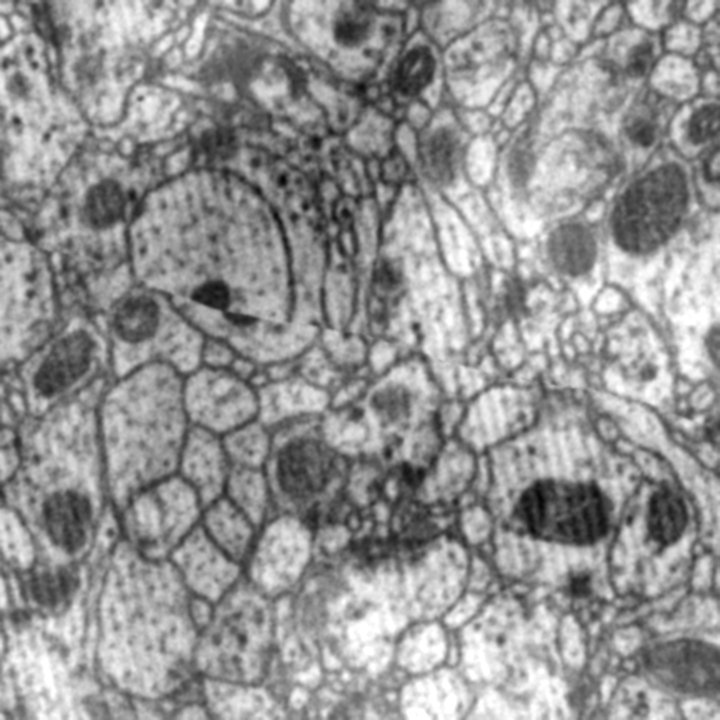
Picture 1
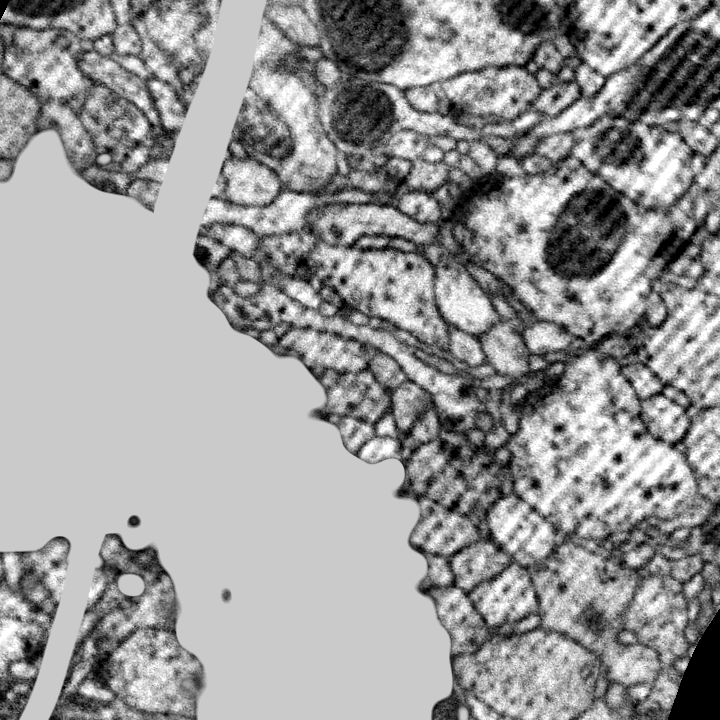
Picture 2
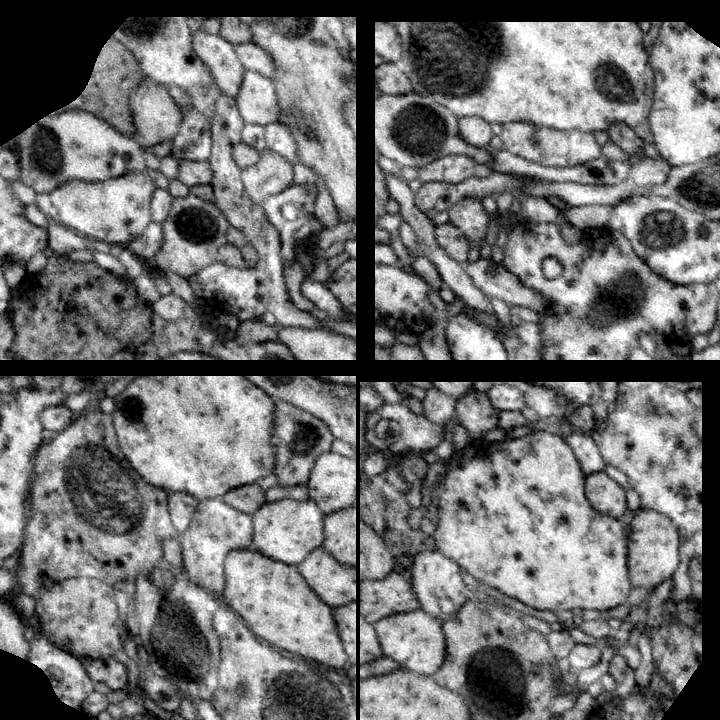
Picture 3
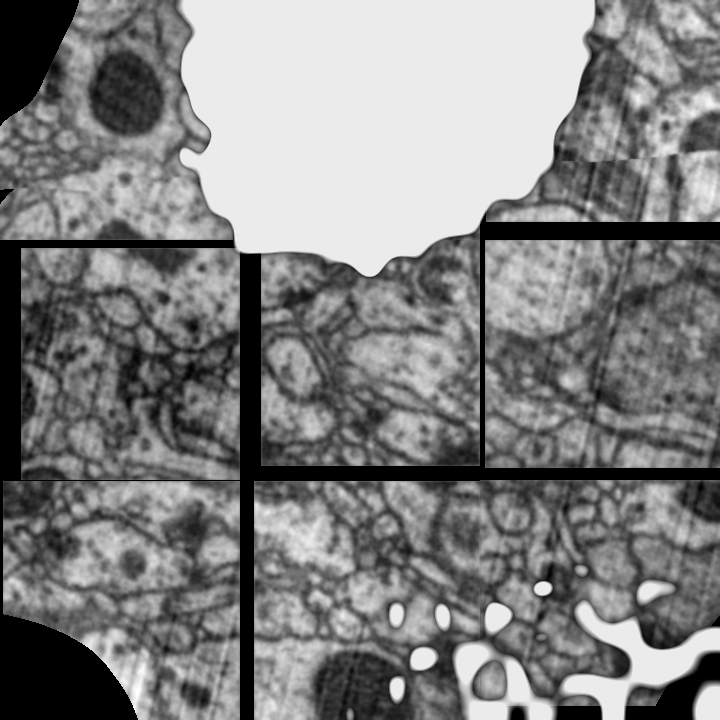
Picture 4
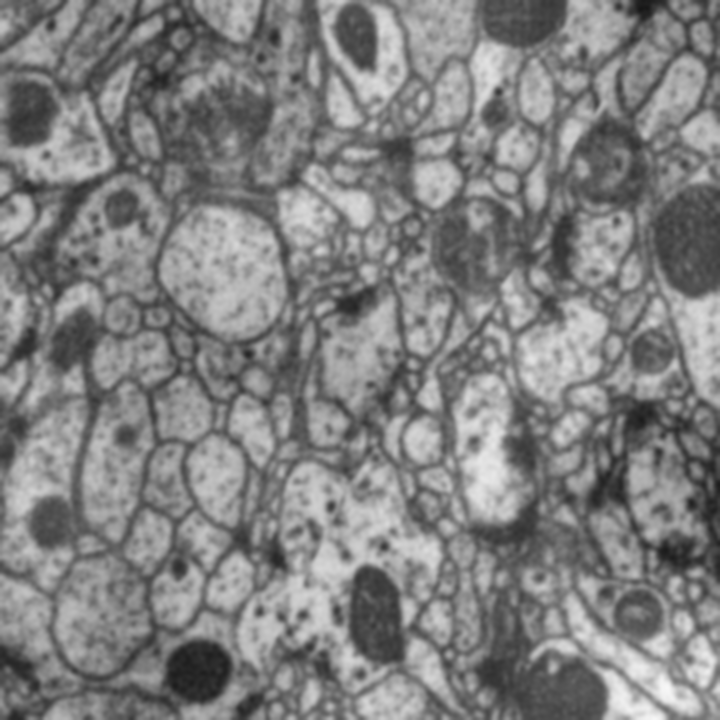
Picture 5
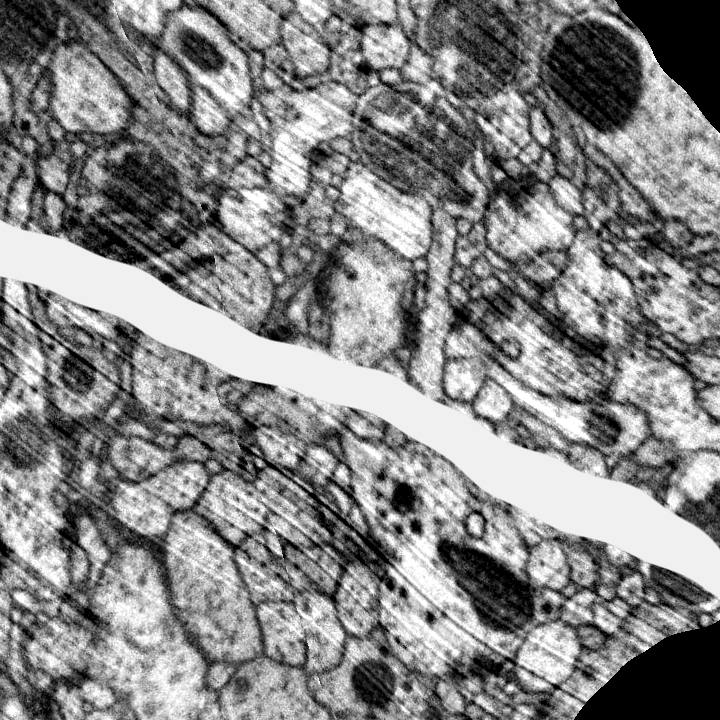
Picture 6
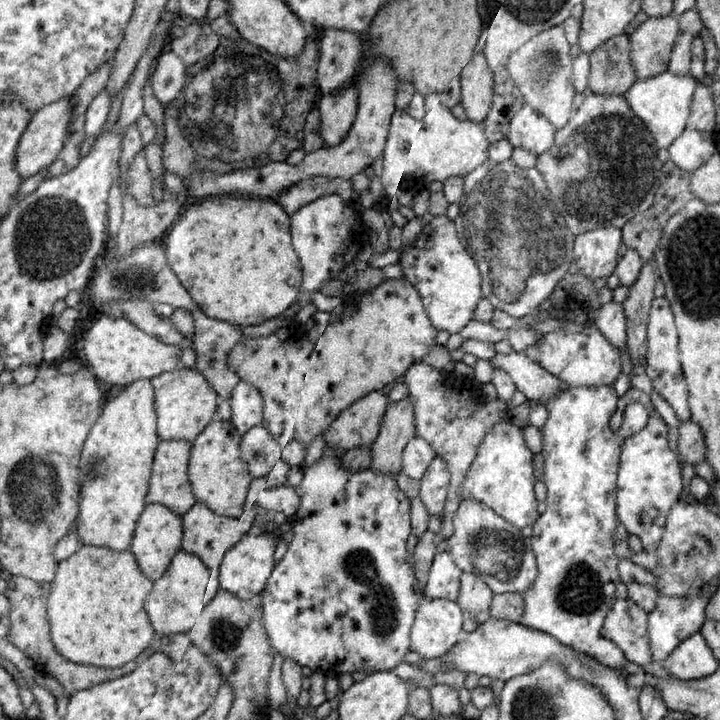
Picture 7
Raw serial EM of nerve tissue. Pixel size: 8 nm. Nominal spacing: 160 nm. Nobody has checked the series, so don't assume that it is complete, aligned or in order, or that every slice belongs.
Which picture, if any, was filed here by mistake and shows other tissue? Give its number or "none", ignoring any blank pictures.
none

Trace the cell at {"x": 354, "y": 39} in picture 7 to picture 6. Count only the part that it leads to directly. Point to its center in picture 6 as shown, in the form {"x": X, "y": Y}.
{"x": 174, "y": 82}

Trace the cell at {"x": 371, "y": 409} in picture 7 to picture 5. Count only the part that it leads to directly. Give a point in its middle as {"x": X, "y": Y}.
{"x": 326, "y": 424}

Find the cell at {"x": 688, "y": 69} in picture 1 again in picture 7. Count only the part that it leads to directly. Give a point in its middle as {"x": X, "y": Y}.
{"x": 664, "y": 103}

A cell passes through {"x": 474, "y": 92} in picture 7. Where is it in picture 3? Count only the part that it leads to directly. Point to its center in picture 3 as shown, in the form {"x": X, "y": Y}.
{"x": 158, "y": 116}

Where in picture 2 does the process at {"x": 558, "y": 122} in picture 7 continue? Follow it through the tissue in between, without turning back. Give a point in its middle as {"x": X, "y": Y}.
{"x": 98, "y": 67}

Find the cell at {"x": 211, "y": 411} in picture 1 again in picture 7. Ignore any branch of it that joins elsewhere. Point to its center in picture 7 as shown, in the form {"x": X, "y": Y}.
{"x": 187, "y": 402}

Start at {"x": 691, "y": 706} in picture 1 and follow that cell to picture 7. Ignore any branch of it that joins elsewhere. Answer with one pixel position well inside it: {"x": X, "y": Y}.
{"x": 693, "y": 659}

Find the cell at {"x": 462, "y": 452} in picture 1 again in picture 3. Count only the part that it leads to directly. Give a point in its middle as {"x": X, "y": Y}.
{"x": 478, "y": 414}

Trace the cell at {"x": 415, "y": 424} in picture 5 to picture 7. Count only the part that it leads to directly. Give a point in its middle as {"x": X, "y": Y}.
{"x": 418, "y": 454}

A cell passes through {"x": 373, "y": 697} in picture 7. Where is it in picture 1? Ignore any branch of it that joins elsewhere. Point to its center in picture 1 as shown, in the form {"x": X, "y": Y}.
{"x": 431, "y": 704}

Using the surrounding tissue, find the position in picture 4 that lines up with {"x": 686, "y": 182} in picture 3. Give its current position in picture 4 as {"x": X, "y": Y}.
{"x": 111, "y": 612}

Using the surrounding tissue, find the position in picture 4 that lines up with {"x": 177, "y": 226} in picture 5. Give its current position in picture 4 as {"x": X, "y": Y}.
{"x": 594, "y": 254}

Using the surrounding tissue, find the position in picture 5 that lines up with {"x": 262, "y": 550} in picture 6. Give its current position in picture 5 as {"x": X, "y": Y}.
{"x": 177, "y": 463}

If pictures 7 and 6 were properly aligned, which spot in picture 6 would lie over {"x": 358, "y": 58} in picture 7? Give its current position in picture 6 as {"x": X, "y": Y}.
{"x": 196, "y": 62}

